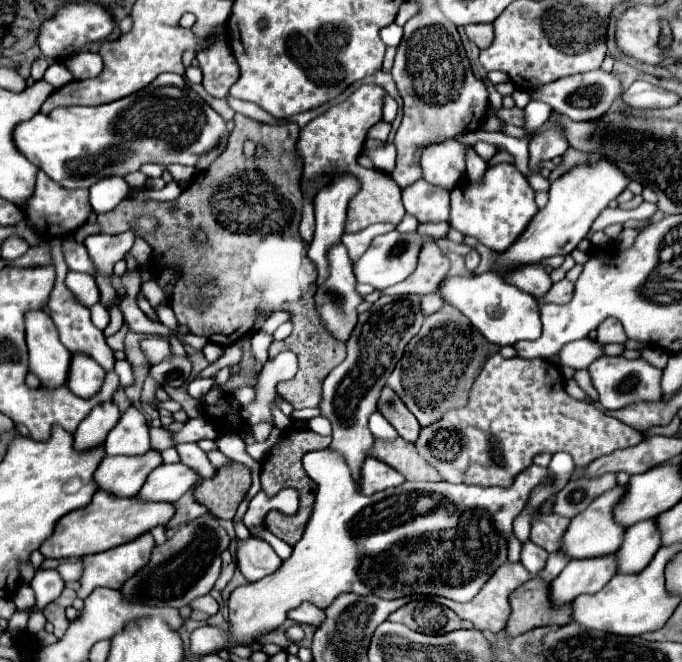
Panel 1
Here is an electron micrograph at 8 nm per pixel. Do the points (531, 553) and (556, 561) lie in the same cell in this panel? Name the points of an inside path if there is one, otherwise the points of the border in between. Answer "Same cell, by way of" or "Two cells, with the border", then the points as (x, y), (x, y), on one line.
Two cells, with the border (537, 576), (537, 574), (545, 567), (549, 554)

